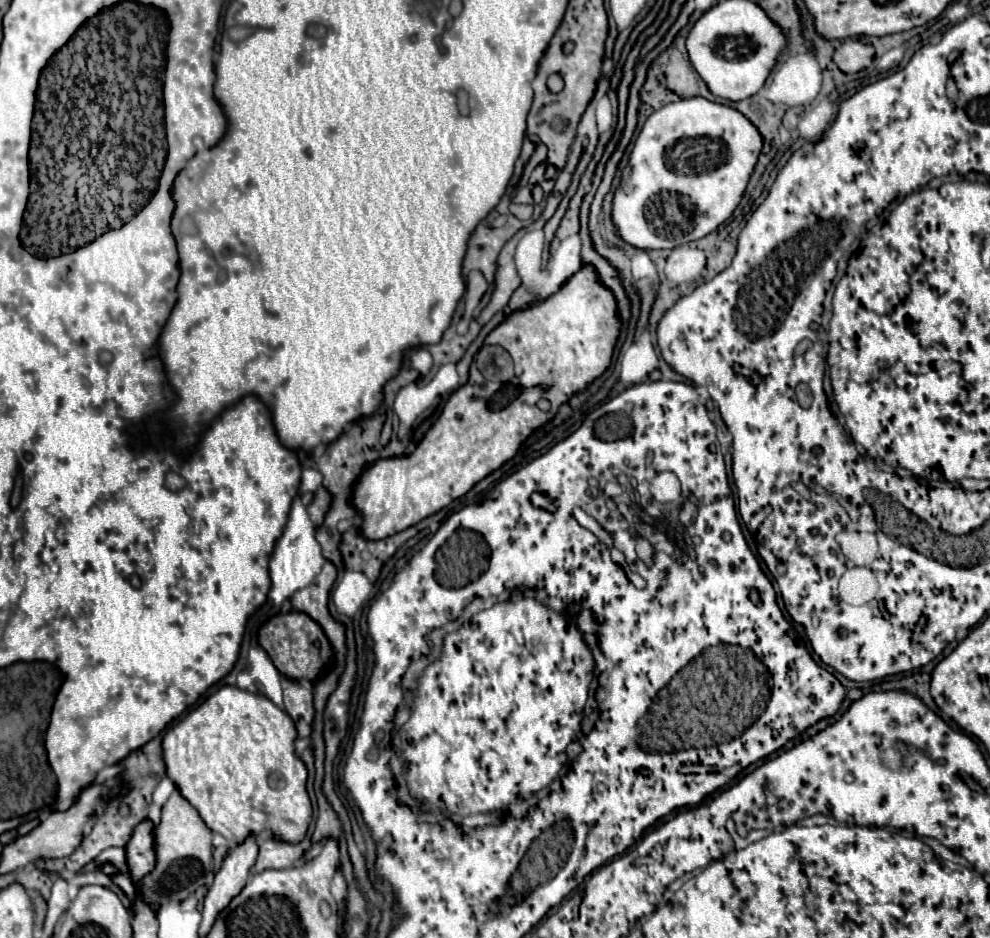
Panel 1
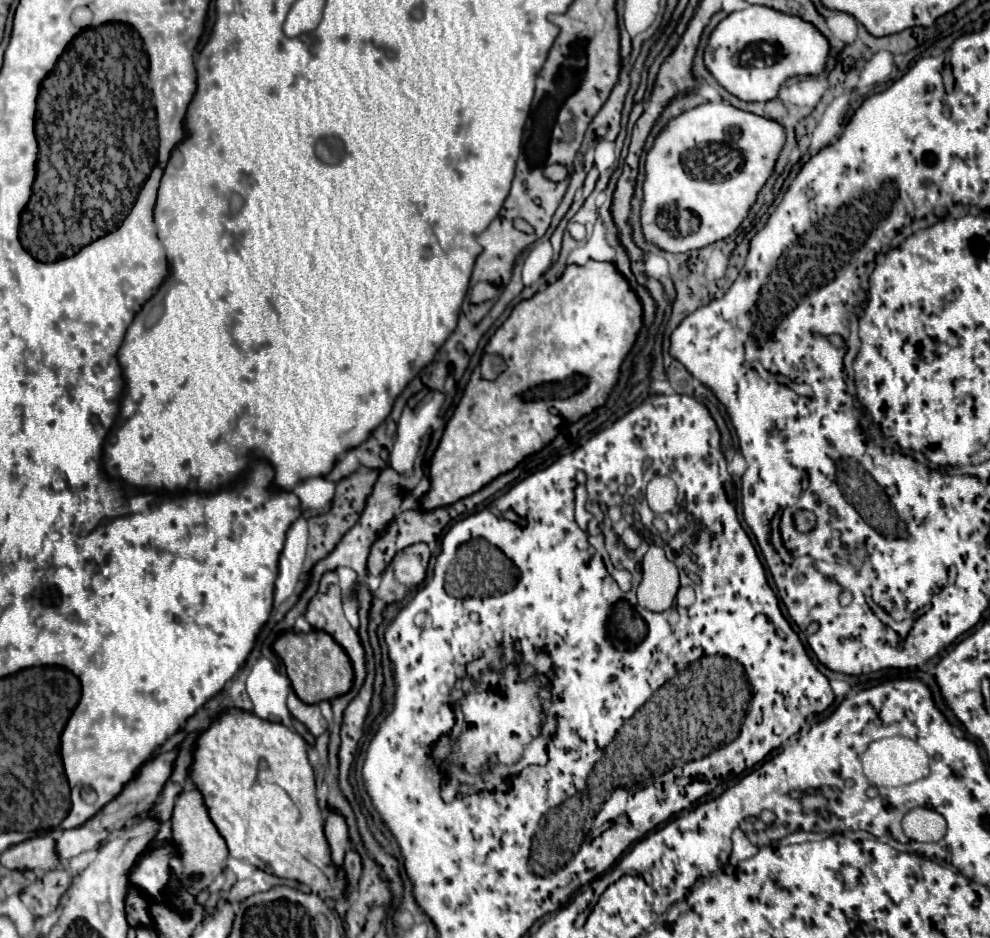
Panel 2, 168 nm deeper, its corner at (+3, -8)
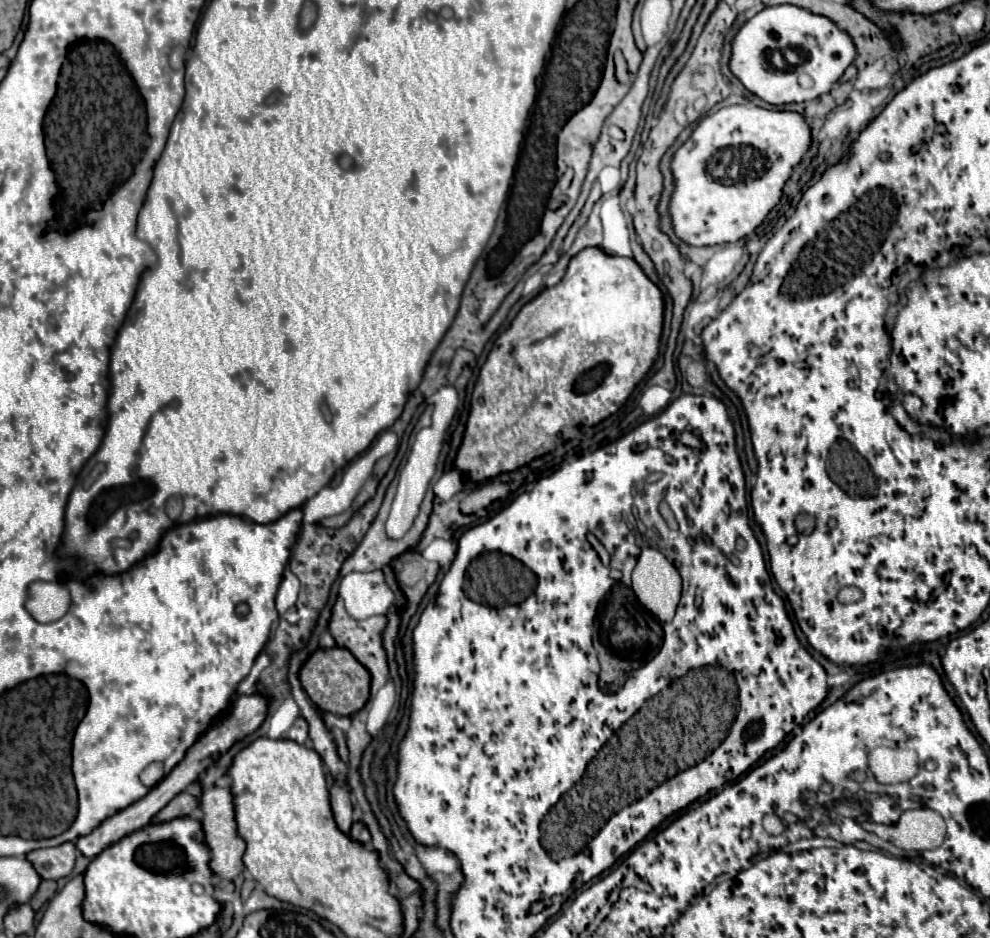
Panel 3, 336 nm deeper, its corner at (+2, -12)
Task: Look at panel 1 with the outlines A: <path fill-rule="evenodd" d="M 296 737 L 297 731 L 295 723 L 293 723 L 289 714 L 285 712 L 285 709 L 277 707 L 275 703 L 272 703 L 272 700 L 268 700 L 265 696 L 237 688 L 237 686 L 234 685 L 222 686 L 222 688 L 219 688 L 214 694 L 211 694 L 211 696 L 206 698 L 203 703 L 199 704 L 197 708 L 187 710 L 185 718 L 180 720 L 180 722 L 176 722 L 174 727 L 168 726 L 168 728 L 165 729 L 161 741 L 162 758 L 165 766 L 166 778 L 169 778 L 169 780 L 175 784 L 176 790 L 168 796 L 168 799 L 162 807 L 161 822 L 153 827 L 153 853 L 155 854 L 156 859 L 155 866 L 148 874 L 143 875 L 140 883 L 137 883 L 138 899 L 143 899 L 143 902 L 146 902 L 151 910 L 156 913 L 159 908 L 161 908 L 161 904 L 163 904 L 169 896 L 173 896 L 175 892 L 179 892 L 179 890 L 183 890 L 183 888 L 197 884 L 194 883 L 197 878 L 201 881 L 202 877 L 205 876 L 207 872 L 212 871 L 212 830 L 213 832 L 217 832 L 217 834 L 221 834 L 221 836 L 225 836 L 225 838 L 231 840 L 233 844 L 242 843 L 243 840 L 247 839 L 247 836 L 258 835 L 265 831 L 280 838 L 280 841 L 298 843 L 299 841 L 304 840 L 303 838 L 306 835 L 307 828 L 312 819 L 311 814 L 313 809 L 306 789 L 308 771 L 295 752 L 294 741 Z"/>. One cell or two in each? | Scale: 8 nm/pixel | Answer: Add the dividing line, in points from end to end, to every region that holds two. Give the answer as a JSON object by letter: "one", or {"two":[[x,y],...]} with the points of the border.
{"A":{"two":[[176,789],[194,809],[211,830]]}}

